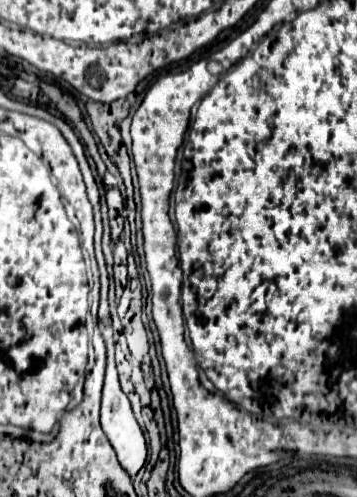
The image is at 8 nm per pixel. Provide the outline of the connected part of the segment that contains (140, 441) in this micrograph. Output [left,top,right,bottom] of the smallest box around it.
[97,252,147,478]

